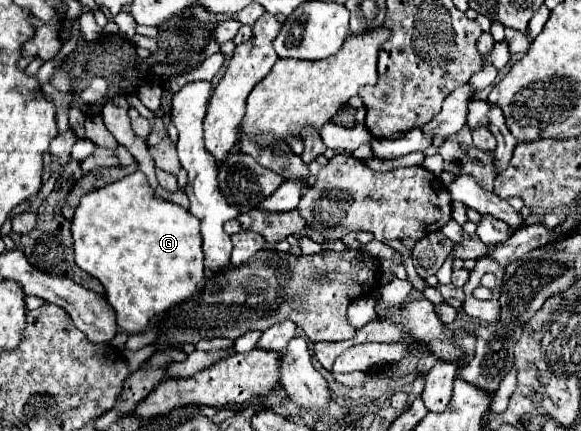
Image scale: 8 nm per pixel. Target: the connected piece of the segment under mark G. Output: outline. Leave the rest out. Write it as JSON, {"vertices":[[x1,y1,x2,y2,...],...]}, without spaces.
{"vertices":[[141,171,83,195,71,221,71,233,75,241,75,263,101,281,107,301,115,309,117,325,127,333,145,331,151,317,161,315,175,303,191,297,203,281,199,221,187,209,161,199,149,187]]}

